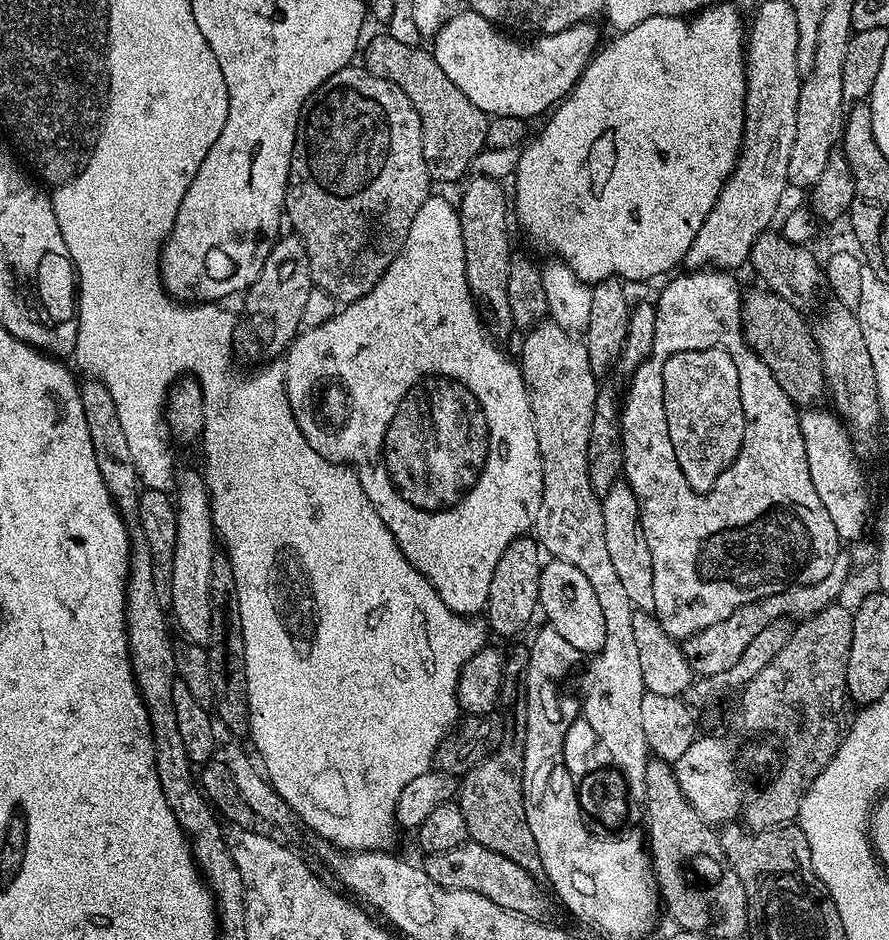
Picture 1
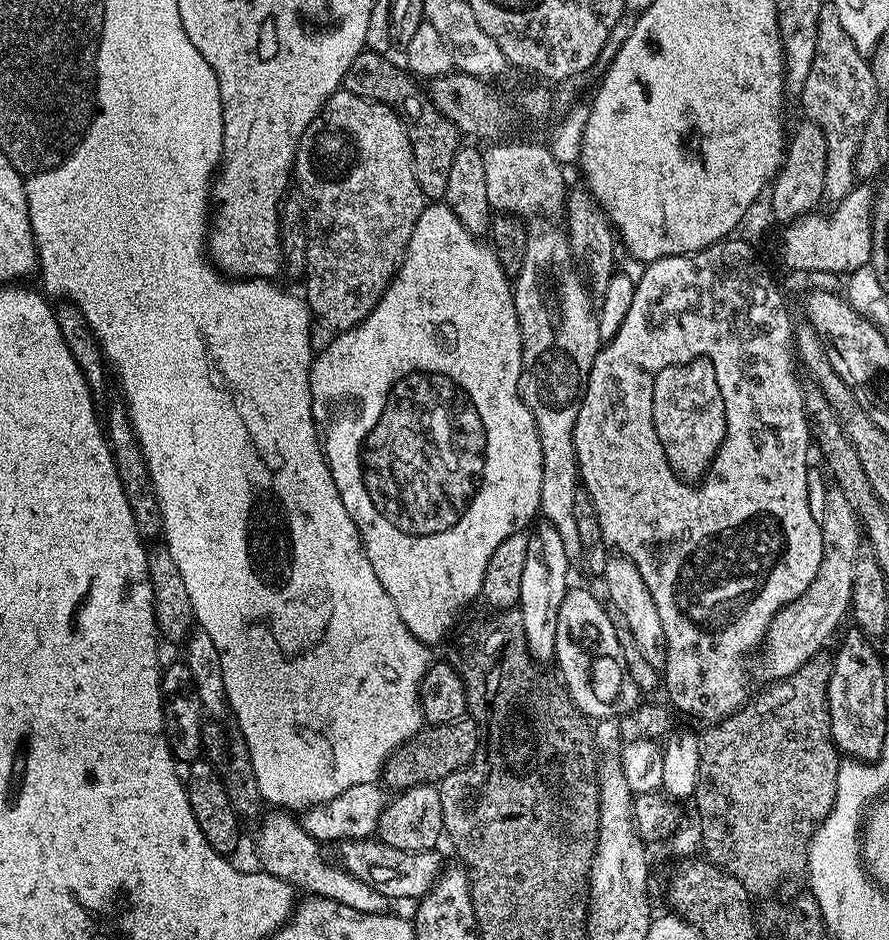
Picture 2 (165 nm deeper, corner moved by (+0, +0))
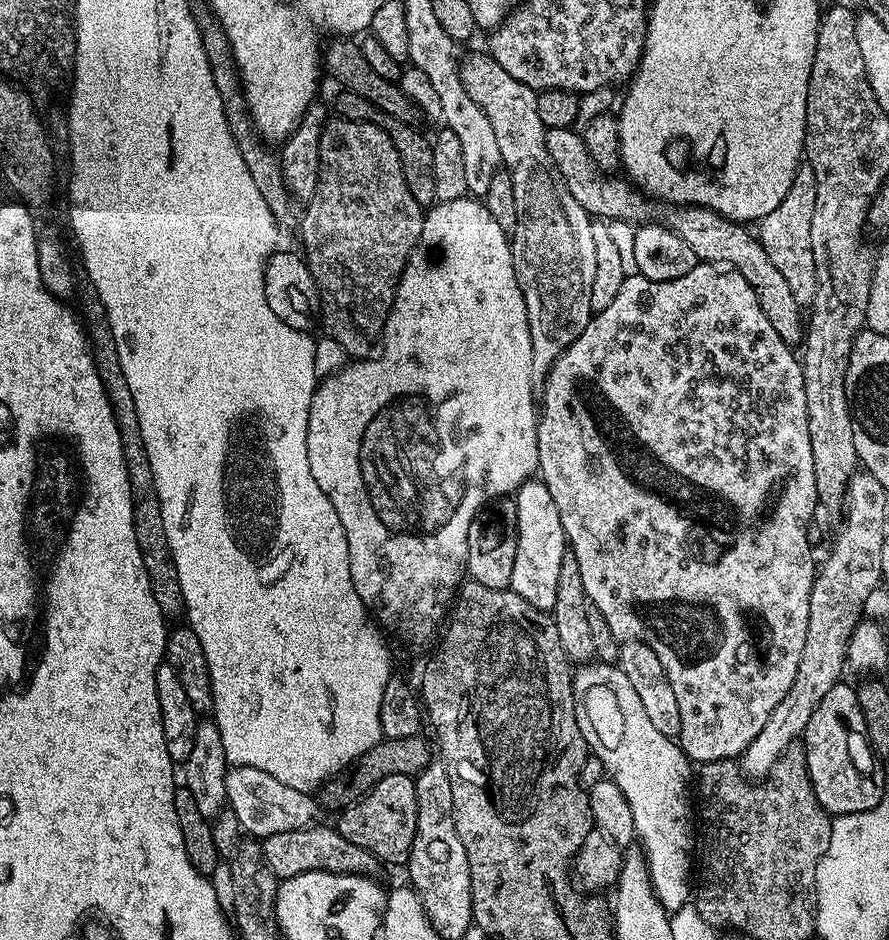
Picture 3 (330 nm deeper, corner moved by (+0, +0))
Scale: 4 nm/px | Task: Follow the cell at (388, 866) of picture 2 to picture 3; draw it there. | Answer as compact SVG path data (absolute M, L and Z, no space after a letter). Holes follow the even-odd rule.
M309 826L286 830L286 834L263 837L264 863L280 880L288 880L303 872L355 872L361 876L375 877L382 868L381 861L372 852L344 838L335 827Z

